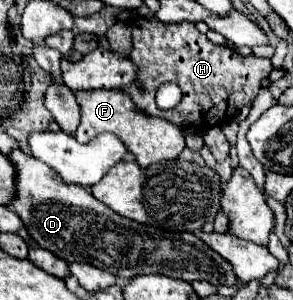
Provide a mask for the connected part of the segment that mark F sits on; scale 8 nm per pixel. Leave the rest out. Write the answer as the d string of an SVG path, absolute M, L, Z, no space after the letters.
M95 89L95 91L75 93L75 95L77 95L77 103L81 107L81 123L75 131L75 139L79 143L87 143L101 133L113 133L125 143L127 151L135 157L135 163L141 169L147 169L149 165L159 163L159 161L171 161L171 159L179 157L181 151L185 149L183 129L175 129L175 125L171 125L169 121L163 121L159 117L145 115L141 109L137 109L133 105L133 101L123 91L115 91L115 89L97 91Z

